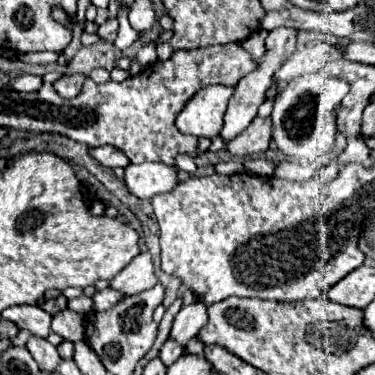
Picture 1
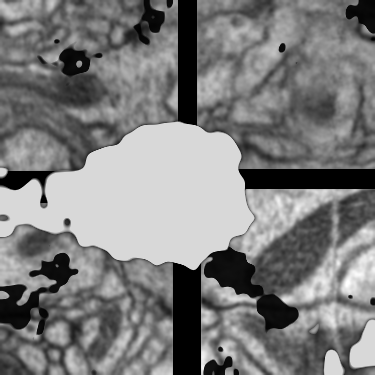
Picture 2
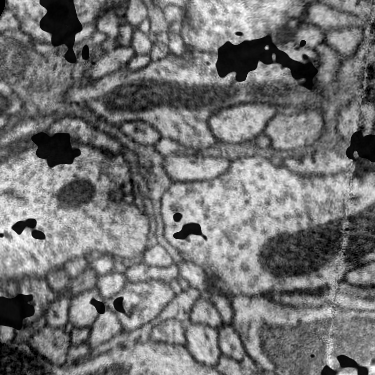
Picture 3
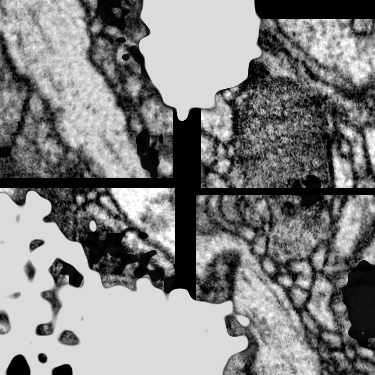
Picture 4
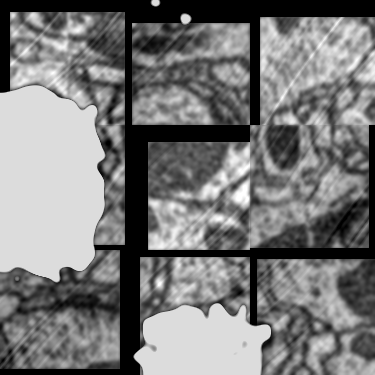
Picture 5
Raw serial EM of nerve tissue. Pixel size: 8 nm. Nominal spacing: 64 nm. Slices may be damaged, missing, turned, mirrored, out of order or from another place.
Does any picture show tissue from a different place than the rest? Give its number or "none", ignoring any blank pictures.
4

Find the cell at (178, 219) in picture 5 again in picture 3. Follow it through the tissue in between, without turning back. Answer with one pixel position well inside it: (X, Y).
(345, 343)

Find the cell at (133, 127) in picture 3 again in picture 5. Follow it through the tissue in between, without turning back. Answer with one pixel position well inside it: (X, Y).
(234, 75)

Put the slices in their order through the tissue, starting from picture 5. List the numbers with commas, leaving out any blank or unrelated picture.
5, 1, 2, 3

